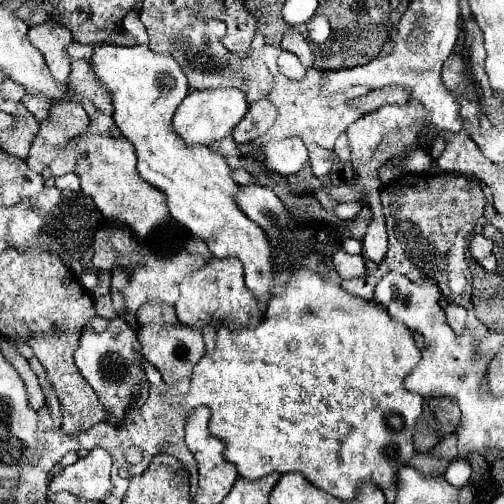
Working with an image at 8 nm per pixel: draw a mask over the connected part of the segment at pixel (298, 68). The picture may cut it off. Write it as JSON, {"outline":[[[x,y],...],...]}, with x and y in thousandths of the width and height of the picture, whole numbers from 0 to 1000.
{"outline":[[[560,103],[556,107],[556,115],[552,115],[552,135],[556,135],[556,143],[567,151],[567,155],[575,155],[575,159],[599,159],[603,155],[603,147],[607,147],[607,135],[595,127],[595,119],[583,111],[583,107],[575,107],[575,103]]]}

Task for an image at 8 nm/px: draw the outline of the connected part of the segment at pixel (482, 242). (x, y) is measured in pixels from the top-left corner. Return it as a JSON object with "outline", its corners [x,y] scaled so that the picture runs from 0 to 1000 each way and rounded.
{"outline":[[[940,468],[933,480],[933,504],[940,516],[956,516],[976,500],[976,476],[968,476],[964,468]]]}

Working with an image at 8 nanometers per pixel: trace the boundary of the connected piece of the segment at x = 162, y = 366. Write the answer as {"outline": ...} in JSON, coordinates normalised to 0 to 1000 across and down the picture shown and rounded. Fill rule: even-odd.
{"outline":[[[290,599],[270,619],[274,635],[274,679],[282,687],[282,706],[313,730],[325,758],[349,762],[365,750],[377,750],[381,730],[405,706],[405,679],[397,651],[365,647],[353,639],[345,623],[345,607],[329,607],[321,599]]]}

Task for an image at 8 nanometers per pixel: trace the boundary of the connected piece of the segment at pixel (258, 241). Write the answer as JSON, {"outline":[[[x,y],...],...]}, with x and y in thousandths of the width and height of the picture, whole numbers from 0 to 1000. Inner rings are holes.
{"outline":[[[190,91],[187,111],[179,115],[179,127],[187,131],[187,143],[194,159],[214,175],[222,187],[222,210],[226,210],[226,242],[238,254],[238,262],[266,282],[270,310],[274,310],[274,341],[278,349],[310,369],[317,381],[329,385],[329,405],[341,425],[341,433],[373,452],[385,468],[401,472],[417,500],[437,512],[468,508],[484,528],[484,552],[496,579],[508,583],[516,603],[528,603],[536,595],[536,567],[540,567],[540,516],[536,516],[536,484],[528,476],[524,456],[504,444],[464,401],[464,385],[472,377],[472,365],[456,349],[456,333],[448,325],[448,313],[421,302],[413,290],[385,286],[373,290],[345,258],[341,258],[341,226],[357,210],[357,202],[373,190],[373,163],[357,131],[337,107],[310,107],[294,91]]]}

